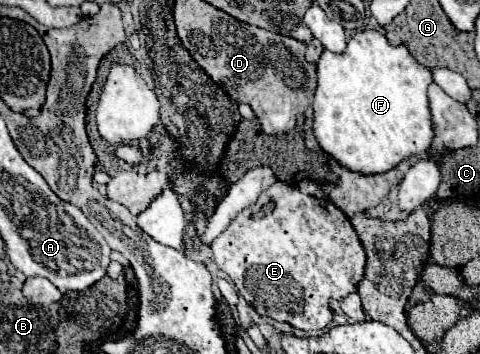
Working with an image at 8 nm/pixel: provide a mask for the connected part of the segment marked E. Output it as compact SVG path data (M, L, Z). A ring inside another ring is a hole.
M277 181L277 183L271 187L271 191L273 191L273 197L275 197L275 199L273 199L273 205L275 205L273 211L267 213L265 217L237 217L237 219L233 219L233 221L229 223L229 227L227 227L219 237L213 239L213 243L211 243L213 259L215 259L217 267L219 267L221 271L225 271L225 273L233 279L233 283L235 283L237 289L239 289L239 293L247 299L249 305L253 305L253 307L257 309L257 313L267 315L267 317L271 317L271 319L275 319L275 321L291 323L293 327L303 329L303 331L317 331L317 329L323 329L323 327L327 327L329 321L331 321L331 311L329 311L329 305L327 305L329 299L341 299L341 297L345 297L345 295L357 291L357 285L359 285L359 281L361 281L361 277L363 277L365 251L363 251L363 247L361 247L361 243L359 243L359 237L357 237L353 225L349 223L349 219L343 215L341 209L335 209L335 205L333 205L329 199L317 199L317 197L311 197L311 195L303 195L295 185L289 185L289 183L283 183L283 181Z

